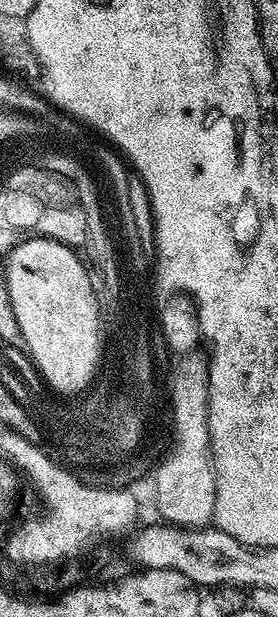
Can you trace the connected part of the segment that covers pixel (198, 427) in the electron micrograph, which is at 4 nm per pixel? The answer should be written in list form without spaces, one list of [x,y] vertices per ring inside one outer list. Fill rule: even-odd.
[[[179,356],[176,376],[170,379],[170,450],[159,460],[156,471],[156,503],[165,522],[175,526],[207,526],[212,520],[216,500],[216,474],[212,468],[212,442],[208,436],[208,377],[200,359]]]

